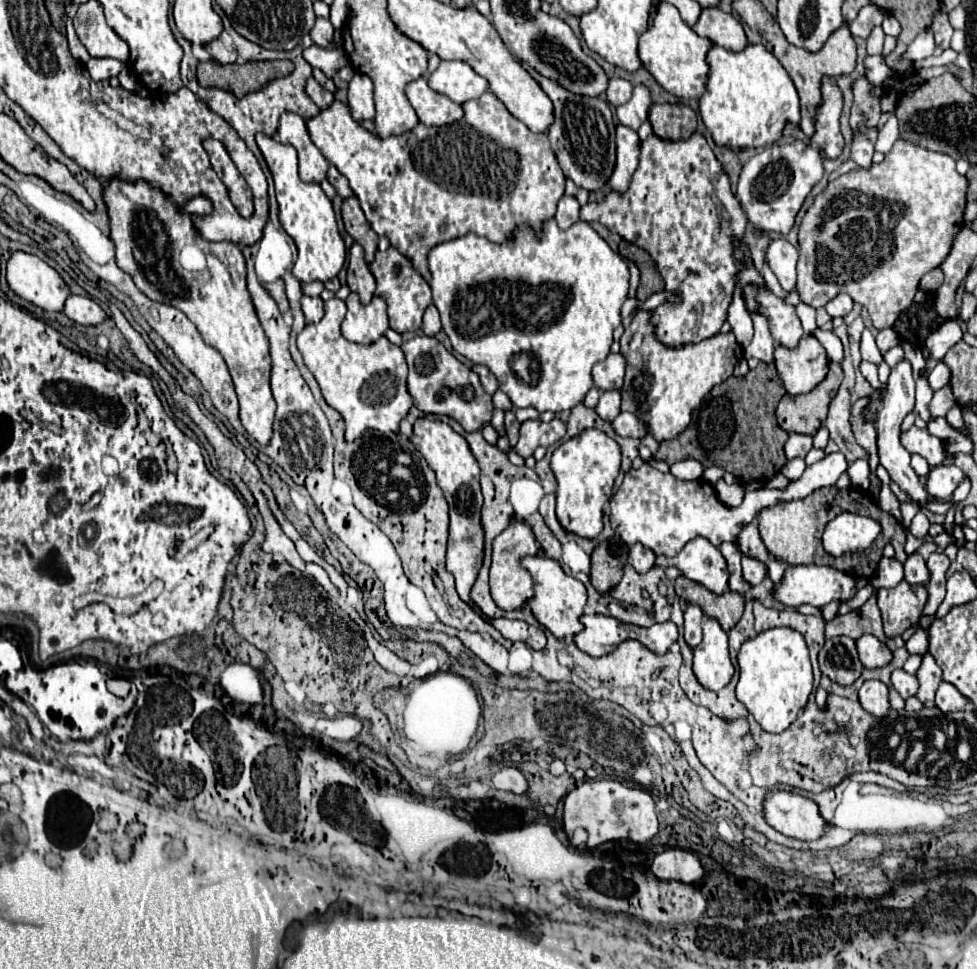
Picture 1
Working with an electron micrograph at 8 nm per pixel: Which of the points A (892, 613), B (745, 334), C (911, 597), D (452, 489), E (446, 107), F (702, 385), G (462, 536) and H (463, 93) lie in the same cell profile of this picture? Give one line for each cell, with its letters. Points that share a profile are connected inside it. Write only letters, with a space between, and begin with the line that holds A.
A C
B
D G
E
F
H

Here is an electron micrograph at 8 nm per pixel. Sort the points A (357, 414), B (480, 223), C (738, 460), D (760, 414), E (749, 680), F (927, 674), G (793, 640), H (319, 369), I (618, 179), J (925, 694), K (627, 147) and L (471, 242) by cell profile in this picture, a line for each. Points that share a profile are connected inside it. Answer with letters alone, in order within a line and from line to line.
A H
B
C D
E G
F J
I K
L

